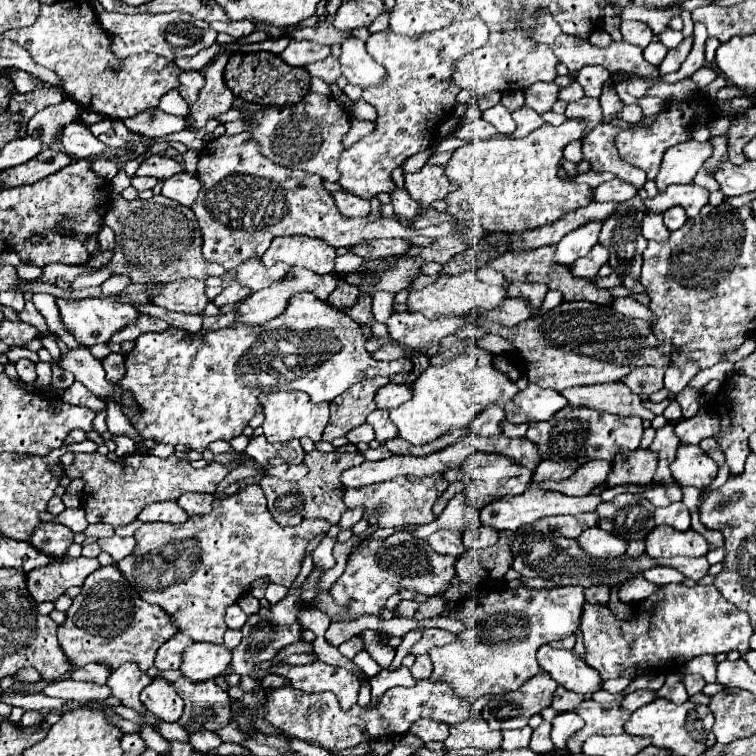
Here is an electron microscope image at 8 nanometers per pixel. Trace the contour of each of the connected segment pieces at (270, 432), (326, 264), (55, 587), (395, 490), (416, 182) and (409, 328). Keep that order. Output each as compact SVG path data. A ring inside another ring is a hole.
M262 392L260 394L260 404L264 406L264 436L268 442L284 442L284 440L294 440L308 436L312 442L322 440L322 432L328 424L330 412L328 412L328 402L314 404L310 402L308 394L304 392Z
M286 236L272 240L262 262L268 268L276 262L286 262L288 266L308 268L316 274L330 274L334 270L334 258L336 250L320 238Z
M64 556L56 566L46 566L44 570L32 570L26 578L30 596L36 602L52 602L66 592L70 586L82 586L84 578L92 574L100 564L96 558L70 558Z
M432 474L432 476L422 476L422 478L406 478L398 476L394 480L386 480L380 484L364 486L364 488L346 488L344 490L344 504L346 508L358 508L364 506L364 520L368 520L370 526L378 528L398 528L404 524L428 524L432 522L434 516L434 504L436 500L446 492L448 480L444 480L442 474Z
M424 166L416 174L406 174L406 182L410 182L410 196L420 204L420 210L428 210L434 200L448 198L454 192L454 184L444 176L442 166Z
M404 312L392 314L386 326L394 340L412 348L428 348L436 346L440 338L460 330L464 324L464 316L442 316L436 320L428 320L424 314Z

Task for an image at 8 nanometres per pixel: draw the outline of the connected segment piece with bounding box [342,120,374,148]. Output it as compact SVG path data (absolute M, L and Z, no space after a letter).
M352 120L350 130L348 130L348 132L344 134L344 138L342 138L344 148L350 148L354 142L362 140L362 138L364 138L364 136L368 136L372 130L374 130L374 124L372 124L372 122L364 122L364 120Z

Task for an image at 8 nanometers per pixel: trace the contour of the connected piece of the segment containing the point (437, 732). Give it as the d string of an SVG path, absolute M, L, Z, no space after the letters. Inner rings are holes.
M420 718L412 724L410 732L414 736L418 736L422 742L430 742L430 740L440 740L444 742L448 738L448 726L442 722L434 722L430 718Z

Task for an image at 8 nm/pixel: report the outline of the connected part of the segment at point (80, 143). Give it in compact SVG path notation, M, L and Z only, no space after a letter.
M68 124L62 130L62 146L64 152L74 158L92 158L100 156L106 150L106 144L100 142L92 132L82 124Z

